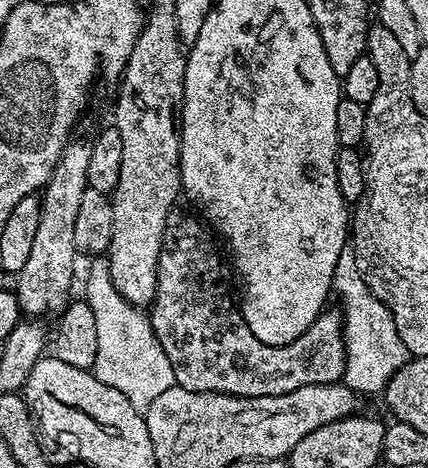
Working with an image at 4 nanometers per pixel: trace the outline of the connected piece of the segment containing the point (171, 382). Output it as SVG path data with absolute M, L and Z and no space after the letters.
M96 257L89 263L92 264L84 279L83 298L94 311L94 325L98 325L98 357L94 374L98 381L118 389L118 393L125 395L136 407L146 409L154 397L176 386L170 357L166 357L158 337L153 333L149 316L127 303L118 289L114 289L107 258Z

